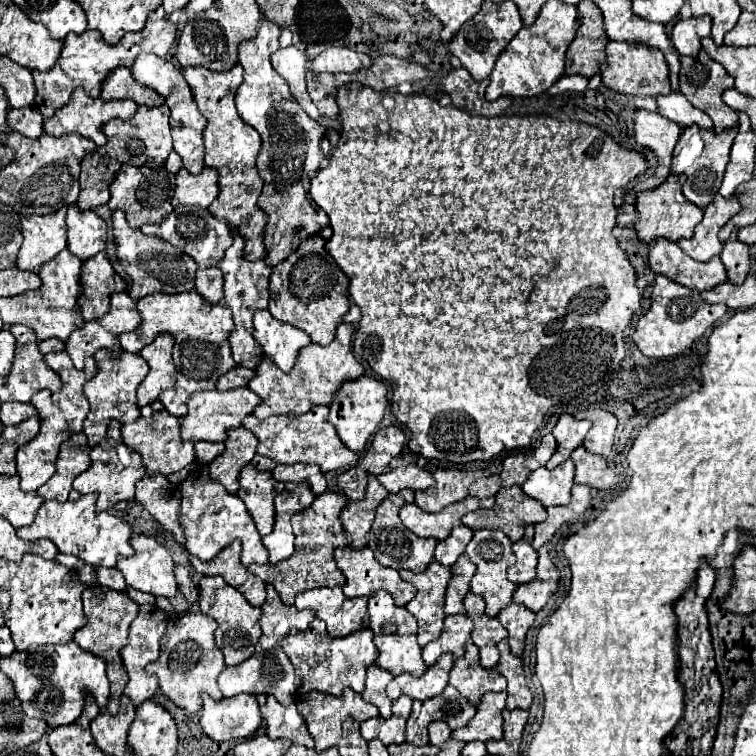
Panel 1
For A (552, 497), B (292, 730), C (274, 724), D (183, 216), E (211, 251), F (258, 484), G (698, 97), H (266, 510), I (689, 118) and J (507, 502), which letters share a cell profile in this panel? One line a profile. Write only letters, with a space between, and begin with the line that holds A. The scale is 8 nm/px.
A
B C
D E
F H
G
I
J

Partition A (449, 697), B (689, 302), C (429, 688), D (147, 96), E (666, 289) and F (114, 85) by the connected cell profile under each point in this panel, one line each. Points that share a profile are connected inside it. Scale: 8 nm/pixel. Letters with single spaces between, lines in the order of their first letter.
A
B E
C
D F

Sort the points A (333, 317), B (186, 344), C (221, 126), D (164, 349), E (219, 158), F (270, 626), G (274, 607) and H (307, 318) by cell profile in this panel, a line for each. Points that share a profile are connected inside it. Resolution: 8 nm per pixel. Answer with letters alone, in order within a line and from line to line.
A H
B
C E
D
F G

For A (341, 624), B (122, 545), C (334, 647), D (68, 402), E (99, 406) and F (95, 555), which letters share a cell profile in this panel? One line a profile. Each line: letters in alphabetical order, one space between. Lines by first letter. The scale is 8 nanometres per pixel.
A
B F
C
D
E

